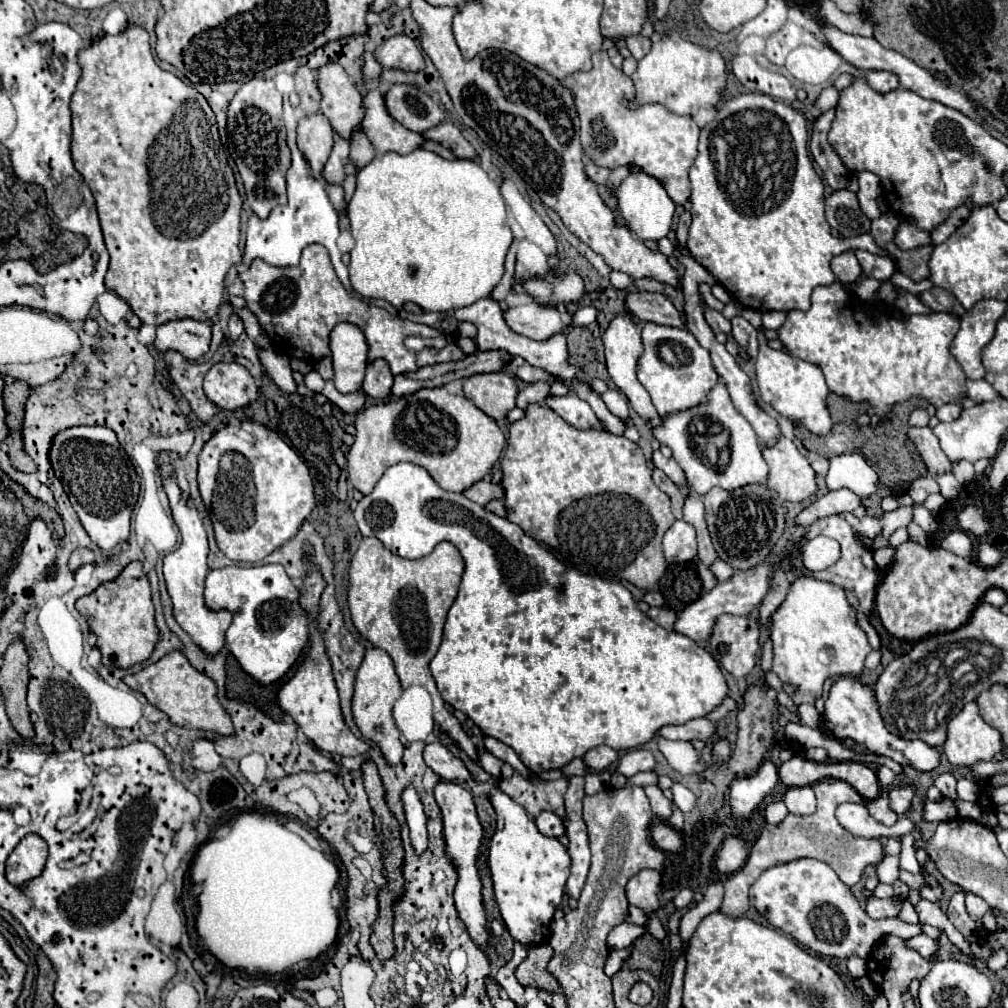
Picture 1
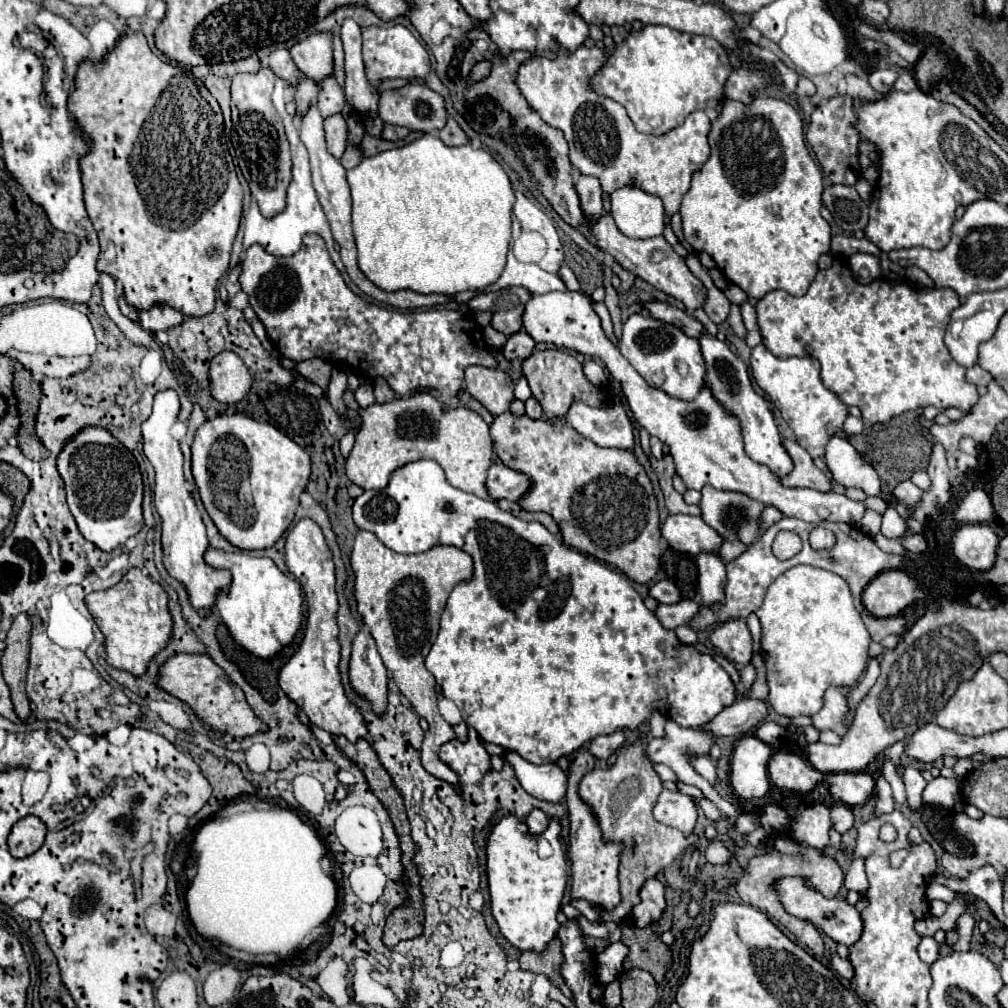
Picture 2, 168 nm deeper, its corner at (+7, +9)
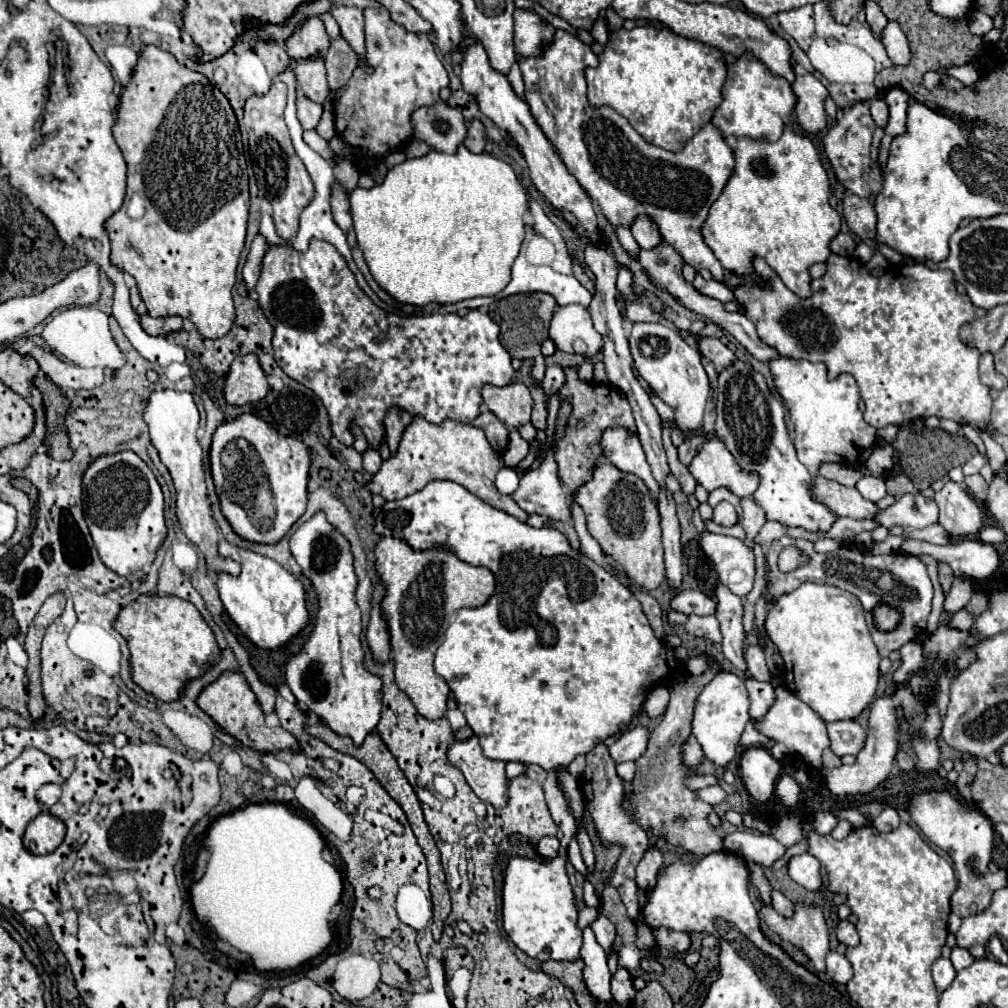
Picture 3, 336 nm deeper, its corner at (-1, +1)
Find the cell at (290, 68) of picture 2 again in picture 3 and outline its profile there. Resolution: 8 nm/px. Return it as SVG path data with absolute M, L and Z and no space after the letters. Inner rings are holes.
M256 40L256 46L254 46L258 58L264 62L266 70L270 76L276 76L280 74L284 68L292 66L292 60L290 56L286 54L286 46L280 44L280 42L266 42L266 40Z

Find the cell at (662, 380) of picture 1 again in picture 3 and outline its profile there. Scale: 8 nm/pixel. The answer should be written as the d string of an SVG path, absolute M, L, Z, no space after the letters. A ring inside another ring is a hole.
M636 322L628 336L630 352L638 374L652 386L652 390L676 412L678 430L696 432L702 426L704 406L710 394L708 376L700 362L698 348L686 344L686 340L672 328L656 322Z

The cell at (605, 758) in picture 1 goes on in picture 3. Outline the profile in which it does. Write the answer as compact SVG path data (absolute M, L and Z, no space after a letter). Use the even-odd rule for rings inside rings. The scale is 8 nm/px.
M636 726L634 730L622 734L612 746L610 746L610 754L616 762L624 762L624 760L638 760L648 746L648 728L646 726Z

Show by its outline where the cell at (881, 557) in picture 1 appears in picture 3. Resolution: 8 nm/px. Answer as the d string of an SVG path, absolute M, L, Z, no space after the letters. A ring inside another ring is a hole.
M906 540L902 544L902 552L906 554L930 554L934 560L938 562L946 562L954 576L966 576L966 578L974 578L974 580L986 580L988 576L992 576L1000 564L998 552L994 546L990 544L982 544L980 540L962 540L956 544L948 544L948 546L936 546L930 542L922 542L922 540Z

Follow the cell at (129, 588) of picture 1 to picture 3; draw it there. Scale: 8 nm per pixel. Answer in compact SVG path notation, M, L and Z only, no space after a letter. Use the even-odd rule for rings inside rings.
M140 596L120 610L114 628L128 642L134 682L164 702L176 700L180 690L218 664L222 654L212 628L204 622L196 606L174 596Z

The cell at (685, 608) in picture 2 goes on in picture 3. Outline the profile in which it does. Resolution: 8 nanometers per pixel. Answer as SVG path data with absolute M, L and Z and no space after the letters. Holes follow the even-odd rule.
M690 614L688 616L688 622L684 624L688 634L692 636L702 636L702 638L708 638L716 644L722 642L722 634L720 634L720 624L716 620L716 616L696 616L696 614Z

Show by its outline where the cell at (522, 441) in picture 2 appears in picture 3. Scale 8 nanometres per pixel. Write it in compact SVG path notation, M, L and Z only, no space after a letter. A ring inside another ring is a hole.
M598 462L594 478L580 486L576 496L572 496L584 512L588 522L588 532L598 540L604 554L608 554L626 574L644 590L658 588L664 578L664 548L660 514L652 502L650 490L634 474L620 472L616 466Z

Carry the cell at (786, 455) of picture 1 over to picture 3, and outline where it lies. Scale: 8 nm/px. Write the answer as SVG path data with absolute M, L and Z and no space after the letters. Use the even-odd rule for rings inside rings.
M818 476L814 480L812 496L816 500L822 500L836 516L848 516L848 518L856 518L856 520L870 520L880 512L880 508L874 502L864 500L856 488L842 486L838 482L826 480L822 476Z

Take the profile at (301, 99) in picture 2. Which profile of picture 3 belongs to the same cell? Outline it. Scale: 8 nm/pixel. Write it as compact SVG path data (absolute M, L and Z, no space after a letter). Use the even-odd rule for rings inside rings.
M320 56L296 60L294 74L296 74L296 80L300 82L304 94L310 100L314 100L318 104L324 104L328 100L330 92L328 92L328 82L326 82L326 68L324 68L324 60Z

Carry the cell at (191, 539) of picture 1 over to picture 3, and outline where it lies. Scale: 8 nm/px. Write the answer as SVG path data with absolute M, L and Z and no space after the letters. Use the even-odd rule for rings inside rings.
M154 390L148 398L144 408L144 420L150 426L150 440L160 452L160 460L172 474L174 488L176 488L176 514L180 526L188 540L200 548L206 556L206 566L210 572L228 572L232 576L240 574L240 564L230 558L220 558L218 554L218 528L212 520L212 510L208 504L208 492L204 482L204 462L202 462L202 448L196 438L196 430L200 424L200 412L194 404L190 392L176 392L176 390Z

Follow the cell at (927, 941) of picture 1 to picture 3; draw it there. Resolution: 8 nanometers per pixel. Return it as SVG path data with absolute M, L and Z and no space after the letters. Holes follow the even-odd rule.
M938 958L932 966L932 974L934 974L934 982L936 982L936 988L938 992L942 994L956 978L956 970L952 966L952 962L948 958Z

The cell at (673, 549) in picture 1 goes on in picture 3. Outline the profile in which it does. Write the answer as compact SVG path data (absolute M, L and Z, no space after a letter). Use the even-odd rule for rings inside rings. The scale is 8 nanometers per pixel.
M704 532L700 536L704 554L712 560L720 582L736 596L746 596L754 586L756 560L750 546L732 536Z

